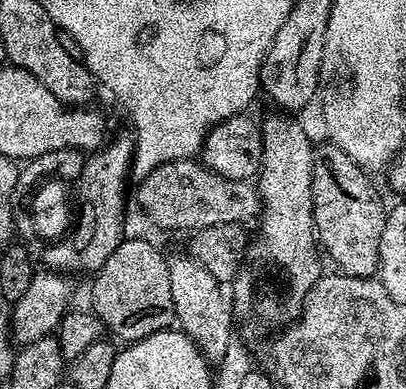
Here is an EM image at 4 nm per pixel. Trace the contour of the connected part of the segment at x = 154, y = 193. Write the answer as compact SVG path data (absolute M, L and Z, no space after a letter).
M194 158L174 159L168 163L157 165L157 169L153 169L148 175L142 176L138 183L139 199L137 199L137 206L145 213L149 213L149 217L155 222L156 228L162 229L164 227L167 231L194 233L201 229L209 229L226 223L243 225L246 224L246 219L253 218L252 220L254 220L261 211L259 192L248 180L221 177L216 171L211 171L208 167L203 166L202 162L196 161Z

